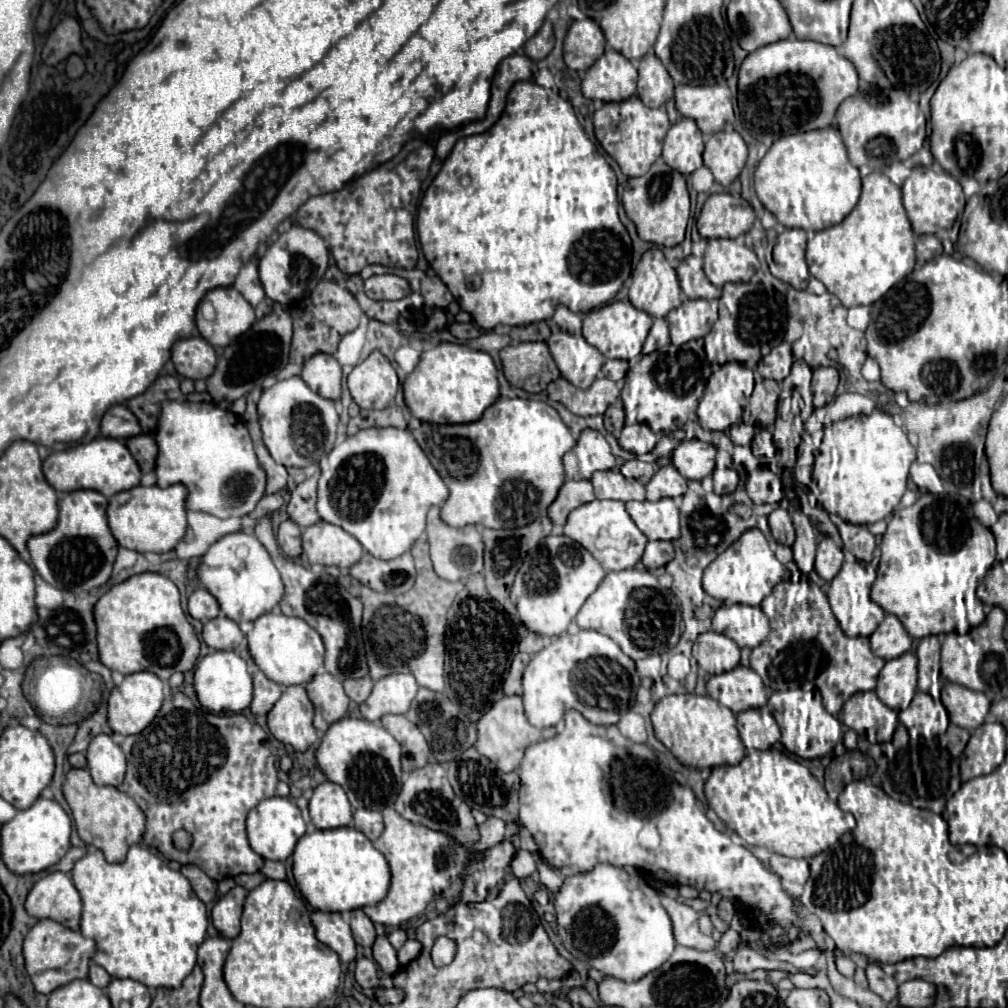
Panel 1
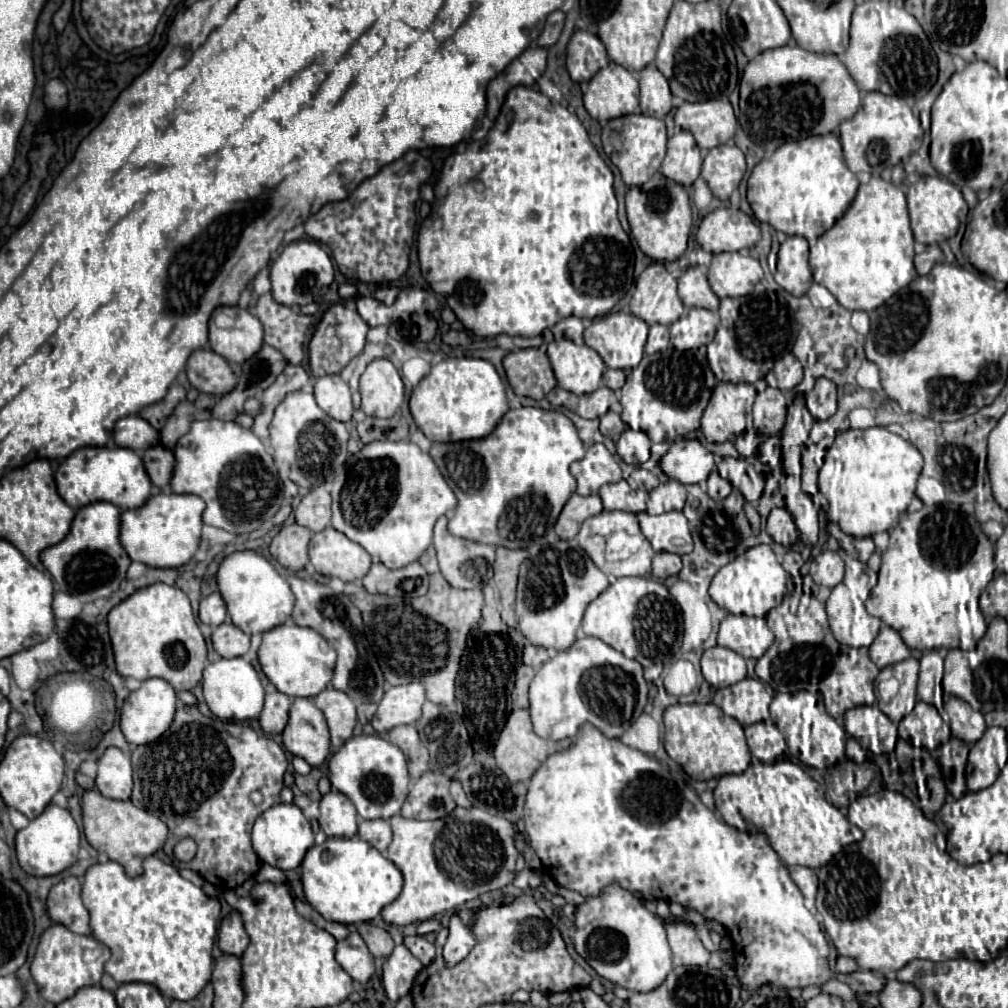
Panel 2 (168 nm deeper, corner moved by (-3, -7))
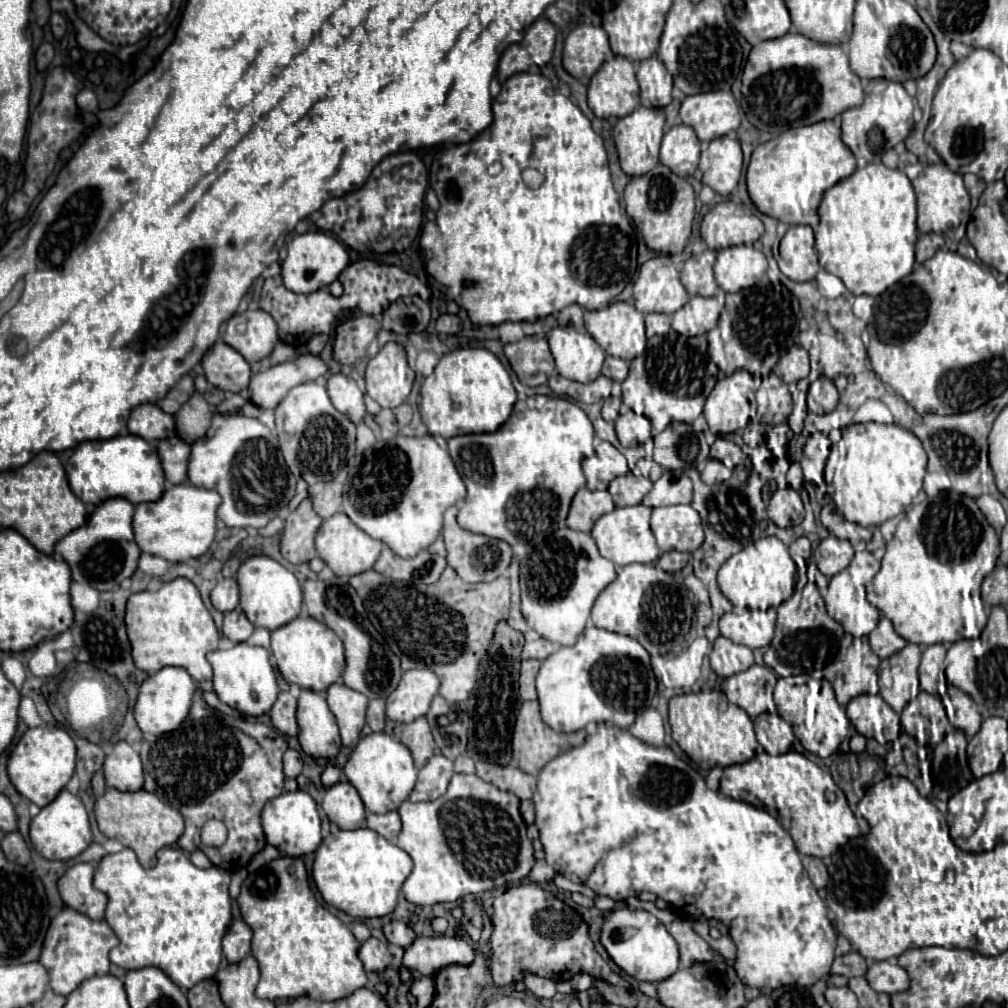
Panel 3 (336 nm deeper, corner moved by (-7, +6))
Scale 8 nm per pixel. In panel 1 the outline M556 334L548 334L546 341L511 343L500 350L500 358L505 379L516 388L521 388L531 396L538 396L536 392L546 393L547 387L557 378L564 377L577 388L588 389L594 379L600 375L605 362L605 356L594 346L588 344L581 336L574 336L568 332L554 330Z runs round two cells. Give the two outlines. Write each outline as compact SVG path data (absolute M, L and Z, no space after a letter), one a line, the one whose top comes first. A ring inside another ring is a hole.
M554 330L556 334L546 336L547 345L549 346L552 357L560 369L561 377L566 378L570 384L576 385L577 388L588 389L594 383L594 379L600 375L601 368L605 362L605 356L594 346L588 344L586 339L581 336L574 336L568 332Z
M547 341L511 343L499 353L505 379L531 396L546 393L548 385L561 377Z

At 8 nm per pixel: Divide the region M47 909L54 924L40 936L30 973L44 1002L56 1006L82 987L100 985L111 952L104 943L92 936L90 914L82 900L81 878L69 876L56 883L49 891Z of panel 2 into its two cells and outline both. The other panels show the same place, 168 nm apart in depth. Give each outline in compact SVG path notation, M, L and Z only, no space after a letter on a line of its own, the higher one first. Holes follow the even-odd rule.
M64 877L51 888L47 897L49 918L75 934L92 936L90 914L82 900L82 879Z
M59 923L45 929L40 937L37 953L30 964L30 973L45 1003L56 1006L75 995L82 987L100 985L105 963L111 958L111 952L104 943L93 936L75 934Z

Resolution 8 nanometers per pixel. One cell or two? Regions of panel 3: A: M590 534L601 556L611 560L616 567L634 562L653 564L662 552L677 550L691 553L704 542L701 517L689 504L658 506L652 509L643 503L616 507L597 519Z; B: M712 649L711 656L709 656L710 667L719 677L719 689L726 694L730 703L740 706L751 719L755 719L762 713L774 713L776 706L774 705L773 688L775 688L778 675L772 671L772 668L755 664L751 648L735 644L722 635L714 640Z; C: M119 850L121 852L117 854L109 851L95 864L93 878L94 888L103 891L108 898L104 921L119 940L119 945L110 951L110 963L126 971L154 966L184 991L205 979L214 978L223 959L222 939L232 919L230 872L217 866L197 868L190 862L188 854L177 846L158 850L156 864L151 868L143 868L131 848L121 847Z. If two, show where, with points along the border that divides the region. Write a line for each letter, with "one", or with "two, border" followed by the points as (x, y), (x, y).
A: two, border (652, 509), (649, 517), (649, 526), (656, 544), (662, 551)
B: two, border (754, 663), (746, 669), (720, 680)
C: one

